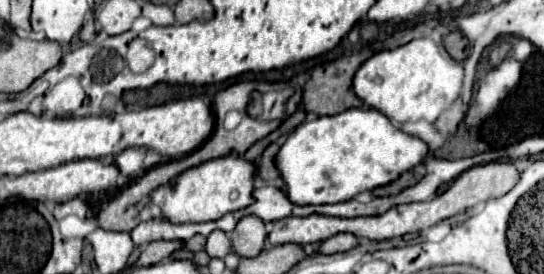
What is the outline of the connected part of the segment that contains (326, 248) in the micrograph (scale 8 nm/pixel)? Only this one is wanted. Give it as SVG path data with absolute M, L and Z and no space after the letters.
M336 234L328 240L324 240L320 246L318 246L318 254L336 254L336 252L346 252L346 250L352 250L354 246L358 244L356 236L354 234Z

